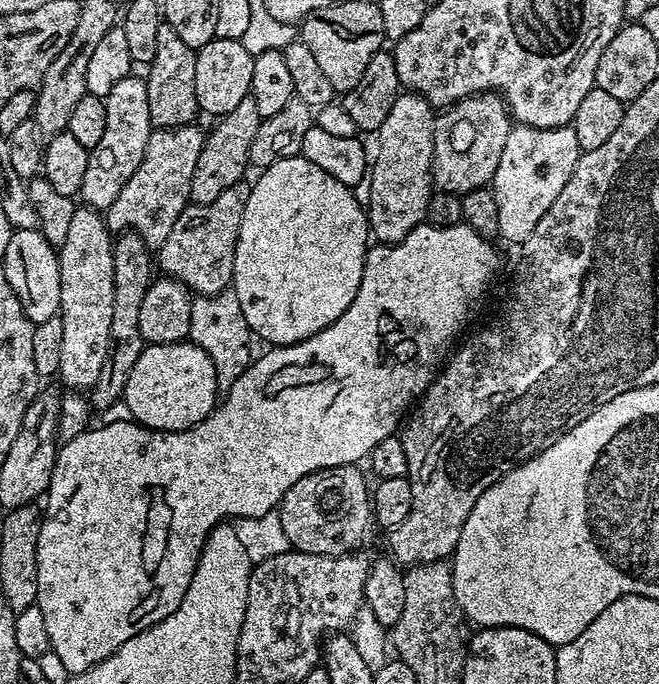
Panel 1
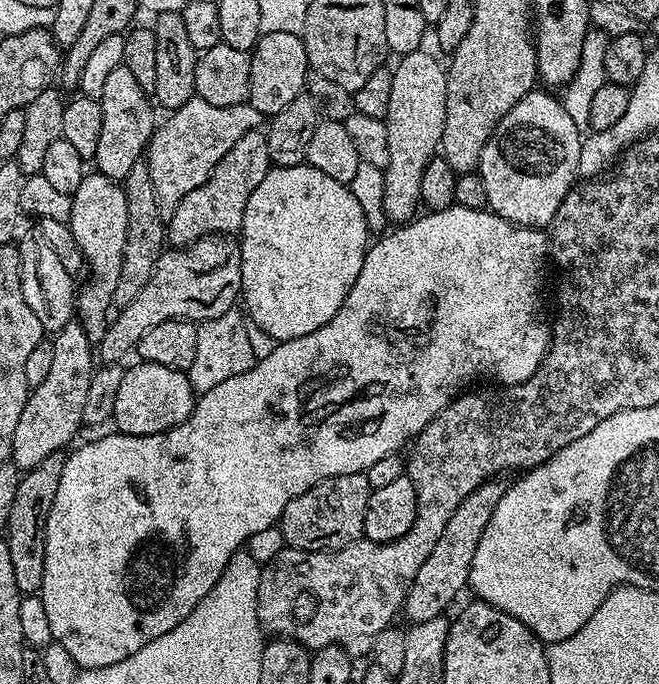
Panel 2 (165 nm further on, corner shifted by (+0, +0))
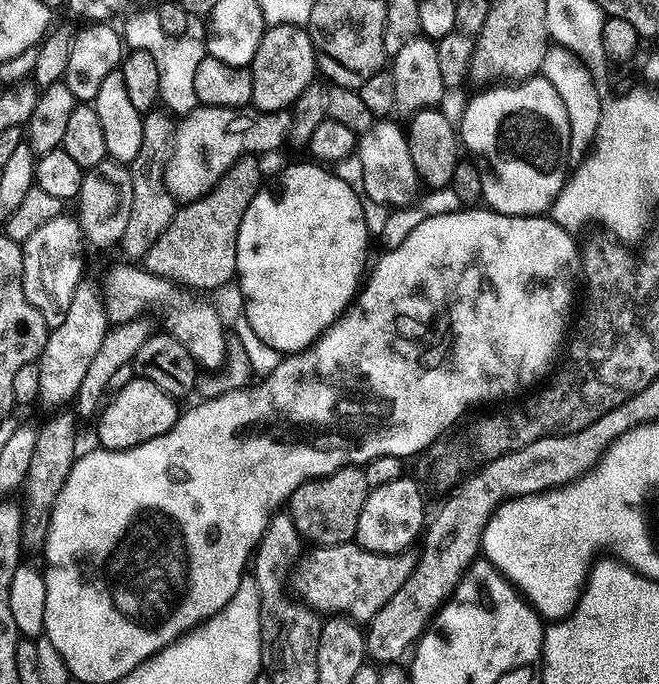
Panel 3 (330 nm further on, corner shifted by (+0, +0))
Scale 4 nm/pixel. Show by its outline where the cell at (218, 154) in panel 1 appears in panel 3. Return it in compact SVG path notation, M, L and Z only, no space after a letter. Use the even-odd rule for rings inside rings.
M255 155L244 156L241 160L236 160L234 162L234 166L230 166L226 170L224 177L222 177L210 191L205 192L204 195L200 196L196 200L189 200L183 206L177 207L174 218L170 222L170 226L166 226L166 230L156 241L154 241L150 246L148 253L146 253L142 258L142 267L156 276L165 276L167 280L173 281L181 286L187 286L192 290L200 290L196 288L220 288L228 279L233 279L233 277L236 276L236 239L238 238L238 226L242 222L242 214L246 210L246 206L250 206L250 202L254 198L254 194L262 186L262 180L260 180L260 164L256 160L259 159L257 159Z

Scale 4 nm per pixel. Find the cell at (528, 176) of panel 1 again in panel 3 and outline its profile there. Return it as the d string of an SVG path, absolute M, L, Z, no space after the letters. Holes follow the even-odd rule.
M542 75L501 85L501 88L488 88L478 93L465 106L458 119L458 139L481 174L482 200L491 211L507 216L539 216L551 209L570 172L570 118L566 118L566 106L562 106L558 90Z

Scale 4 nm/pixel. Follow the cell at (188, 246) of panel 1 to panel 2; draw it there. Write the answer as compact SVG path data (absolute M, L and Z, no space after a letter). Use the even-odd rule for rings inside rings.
M231 235L204 236L187 246L169 247L158 258L150 282L142 286L138 298L115 313L104 337L98 342L99 359L106 364L121 363L125 359L123 356L131 353L153 326L167 320L201 322L226 314L241 299L241 282L240 246Z

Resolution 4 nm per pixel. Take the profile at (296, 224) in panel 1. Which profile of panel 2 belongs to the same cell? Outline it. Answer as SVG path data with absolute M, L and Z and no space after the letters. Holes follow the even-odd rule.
M308 163L285 168L271 167L266 178L258 182L250 202L246 202L244 225L238 233L242 258L242 304L248 307L246 316L253 324L278 342L302 338L330 322L346 302L354 282L364 265L364 255L370 247L370 231L358 199L349 185L334 182L314 170Z

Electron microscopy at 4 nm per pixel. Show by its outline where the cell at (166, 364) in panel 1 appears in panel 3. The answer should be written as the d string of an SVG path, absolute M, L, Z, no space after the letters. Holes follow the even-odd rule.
M134 378L122 386L122 390L111 393L112 401L99 409L96 424L96 436L99 447L110 450L126 450L146 442L150 438L158 438L158 434L166 434L174 426L178 415L177 401L158 390L154 382Z

